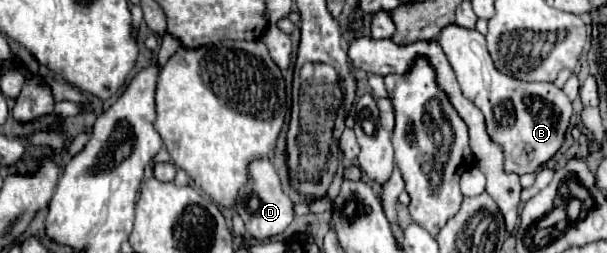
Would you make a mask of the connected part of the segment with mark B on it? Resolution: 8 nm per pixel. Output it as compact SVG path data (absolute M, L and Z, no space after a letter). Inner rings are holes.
M451 24L441 30L439 42L457 74L463 96L483 112L487 134L503 148L507 172L523 176L545 166L563 146L565 134L571 128L573 108L565 92L551 82L523 82L499 72L487 52L485 36L477 30Z

